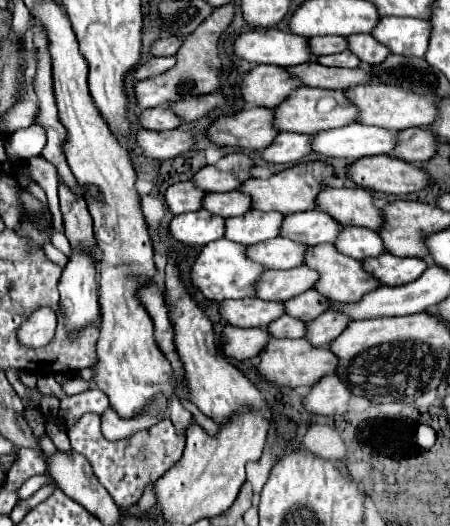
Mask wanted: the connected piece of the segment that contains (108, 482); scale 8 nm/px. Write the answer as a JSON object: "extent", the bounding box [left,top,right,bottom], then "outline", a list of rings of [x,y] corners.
{"extent":[67,413,185,509],"outline":[[[95,413],[83,415],[67,433],[71,435],[71,443],[77,443],[77,451],[87,455],[101,485],[109,491],[115,503],[125,509],[135,505],[141,499],[143,489],[151,481],[157,481],[165,473],[165,469],[171,469],[177,463],[185,445],[185,437],[177,435],[169,419],[161,421],[161,441],[151,441],[153,437],[149,435],[149,431],[139,431],[133,437],[121,439],[121,441],[107,441],[101,435],[99,415]]]}

